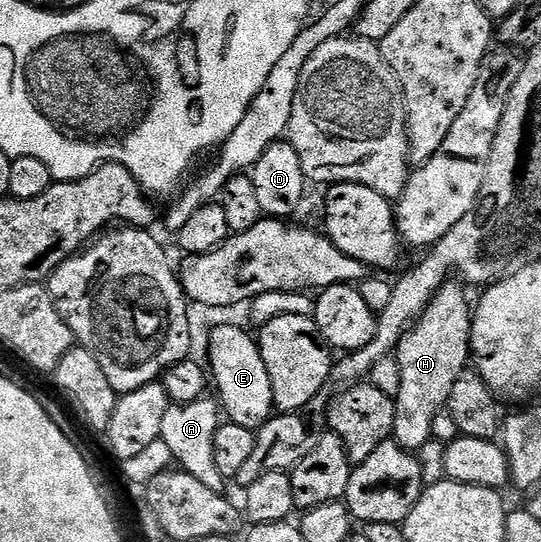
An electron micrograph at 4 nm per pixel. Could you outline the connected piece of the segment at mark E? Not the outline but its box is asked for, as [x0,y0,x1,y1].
[206,325,273,431]

